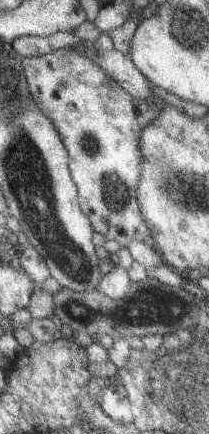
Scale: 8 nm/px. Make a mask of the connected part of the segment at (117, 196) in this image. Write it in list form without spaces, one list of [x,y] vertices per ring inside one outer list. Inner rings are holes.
[[[62,48],[46,56],[26,57],[25,73],[30,83],[31,94],[44,112],[54,120],[60,130],[68,153],[71,154],[71,172],[75,184],[79,186],[80,203],[84,212],[90,216],[95,232],[101,233],[106,240],[113,239],[129,248],[132,242],[151,241],[154,232],[148,226],[142,206],[138,200],[138,184],[143,175],[142,132],[160,117],[168,106],[166,100],[140,100],[127,92],[98,62],[94,62],[81,48]]]

